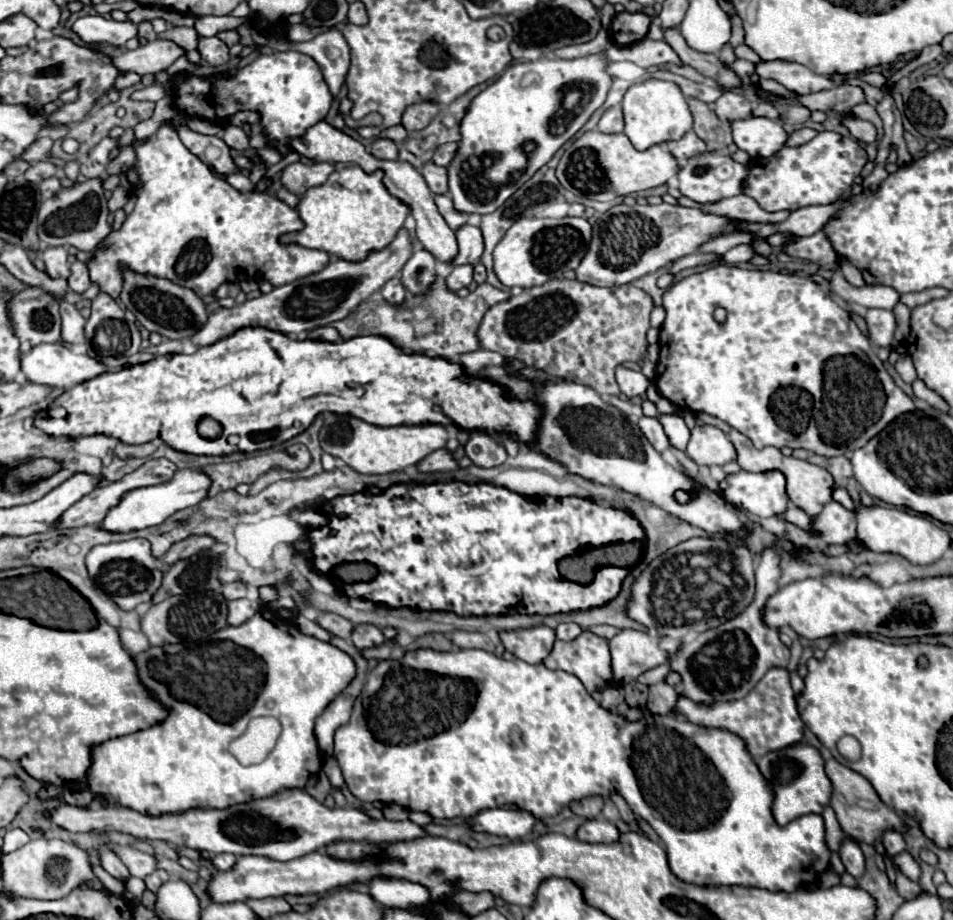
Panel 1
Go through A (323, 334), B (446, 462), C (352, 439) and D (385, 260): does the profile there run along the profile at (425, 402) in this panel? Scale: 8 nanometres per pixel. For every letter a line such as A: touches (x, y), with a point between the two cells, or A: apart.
A: touches (323, 341)
B: apart
C: touches (383, 425)
D: touches (248, 327)

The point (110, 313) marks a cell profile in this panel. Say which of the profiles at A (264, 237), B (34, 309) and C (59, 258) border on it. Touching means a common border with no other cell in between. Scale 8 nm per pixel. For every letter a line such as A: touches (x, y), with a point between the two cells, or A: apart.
A: touches (109, 295)
B: apart
C: apart

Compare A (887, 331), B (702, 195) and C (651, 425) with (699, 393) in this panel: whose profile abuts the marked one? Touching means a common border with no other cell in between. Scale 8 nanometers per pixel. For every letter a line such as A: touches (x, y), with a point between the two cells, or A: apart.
A: touches (871, 342)
B: apart
C: apart

